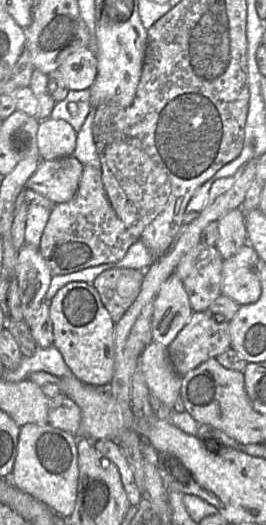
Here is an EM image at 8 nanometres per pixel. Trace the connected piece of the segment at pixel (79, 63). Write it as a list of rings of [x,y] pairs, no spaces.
[[[89,47],[70,54],[58,67],[69,90],[86,90],[96,77],[97,61]]]

